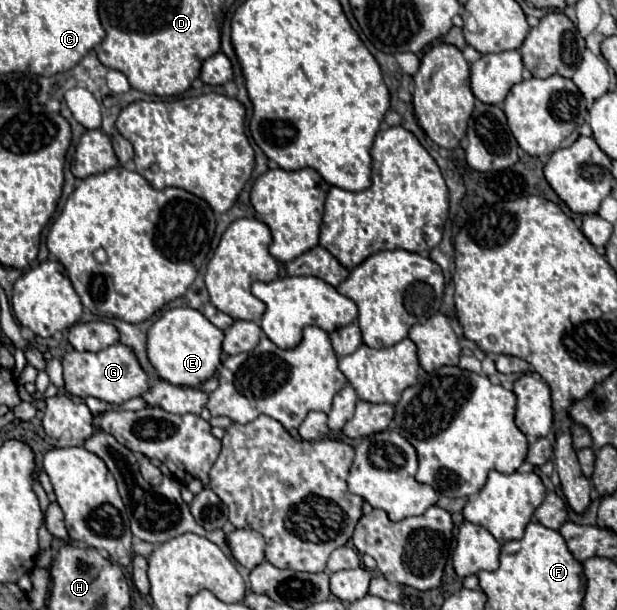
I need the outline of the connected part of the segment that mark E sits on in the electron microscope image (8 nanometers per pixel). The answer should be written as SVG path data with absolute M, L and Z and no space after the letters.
M177 307L177 309L169 309L149 329L147 351L161 379L173 385L201 387L209 377L215 375L221 363L223 337L225 337L223 331L215 327L201 311L191 309L191 307Z

